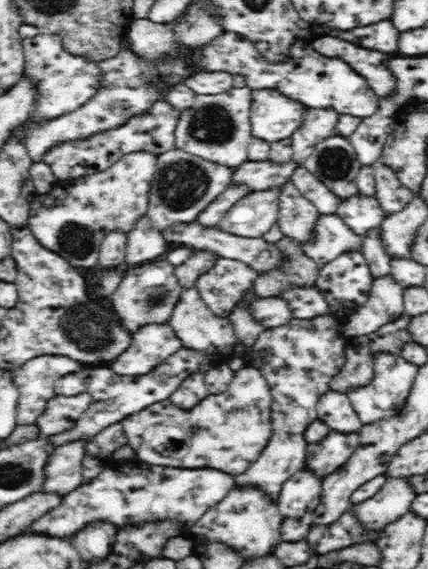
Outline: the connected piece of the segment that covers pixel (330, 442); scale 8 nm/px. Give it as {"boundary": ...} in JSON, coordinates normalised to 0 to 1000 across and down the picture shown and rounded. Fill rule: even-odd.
{"boundary":[[[773,756],[752,775],[720,786],[713,821],[738,828],[738,837],[757,842],[799,814],[808,814],[832,782],[836,761],[790,761]]]}

